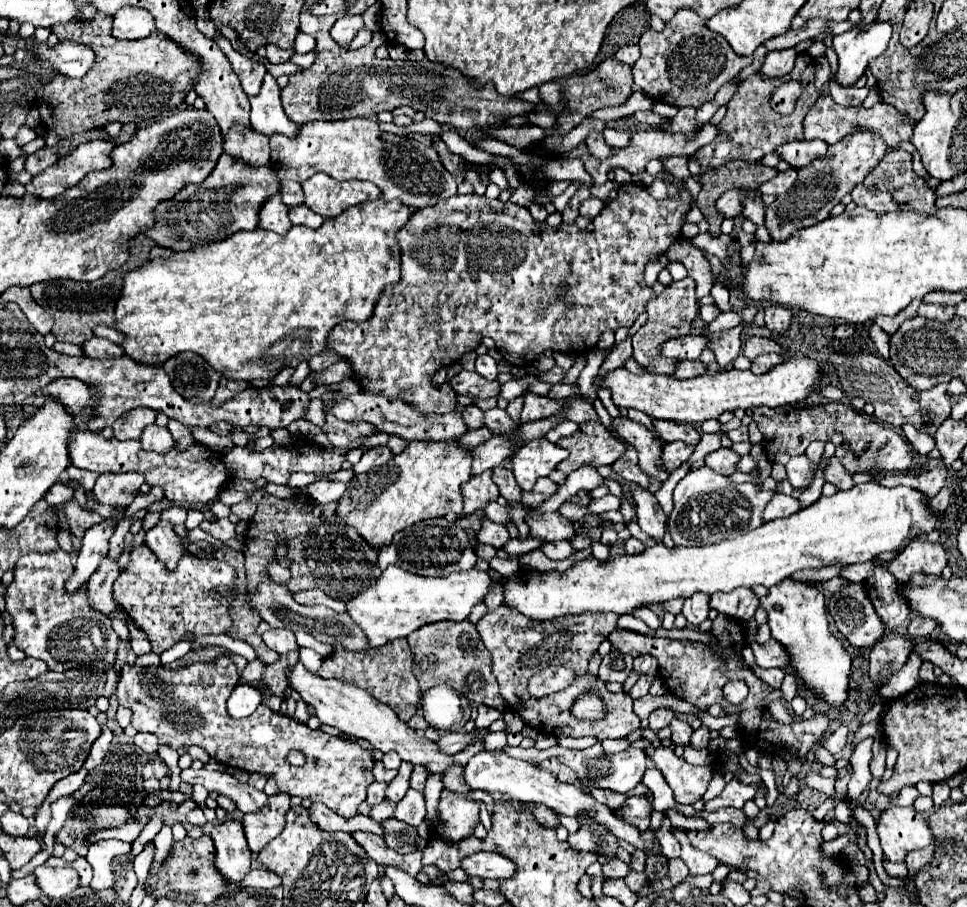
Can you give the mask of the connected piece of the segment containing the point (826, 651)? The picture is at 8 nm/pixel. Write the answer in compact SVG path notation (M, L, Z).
M787 578L777 586L769 588L767 596L759 598L759 608L767 612L771 636L787 648L791 656L791 666L795 668L797 676L803 678L809 690L817 692L817 696L827 700L831 706L839 708L847 700L851 656L843 650L841 642L829 632L823 592L815 584Z

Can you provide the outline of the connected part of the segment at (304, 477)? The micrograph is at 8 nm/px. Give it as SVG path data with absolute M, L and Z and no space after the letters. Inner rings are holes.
M291 474L285 486L289 486L289 488L299 488L299 486L311 484L311 482L315 482L315 480L319 480L319 478L313 476L313 474Z

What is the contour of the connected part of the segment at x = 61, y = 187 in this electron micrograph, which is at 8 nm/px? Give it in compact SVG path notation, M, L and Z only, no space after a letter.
M89 140L79 144L73 152L59 158L55 166L49 166L43 174L35 176L25 188L29 194L55 200L65 190L75 186L85 174L111 168L111 150L117 144L113 140Z

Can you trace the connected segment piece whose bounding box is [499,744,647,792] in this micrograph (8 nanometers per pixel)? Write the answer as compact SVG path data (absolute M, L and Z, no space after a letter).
M593 744L591 748L585 748L585 750L571 750L571 748L561 748L561 746L553 746L549 750L537 750L537 748L529 748L529 750L523 750L521 746L513 747L506 746L499 751L504 752L509 757L520 758L521 760L531 760L531 762L539 762L543 758L551 758L551 756L557 756L565 766L569 766L571 770L577 772L579 780L585 784L585 786L597 786L597 788L609 788L609 790L615 790L615 792L629 792L631 788L635 788L641 780L643 780L643 774L647 770L647 760L645 760L645 752L637 746L629 746L627 750L623 752L617 752L617 754L605 754L601 744Z

